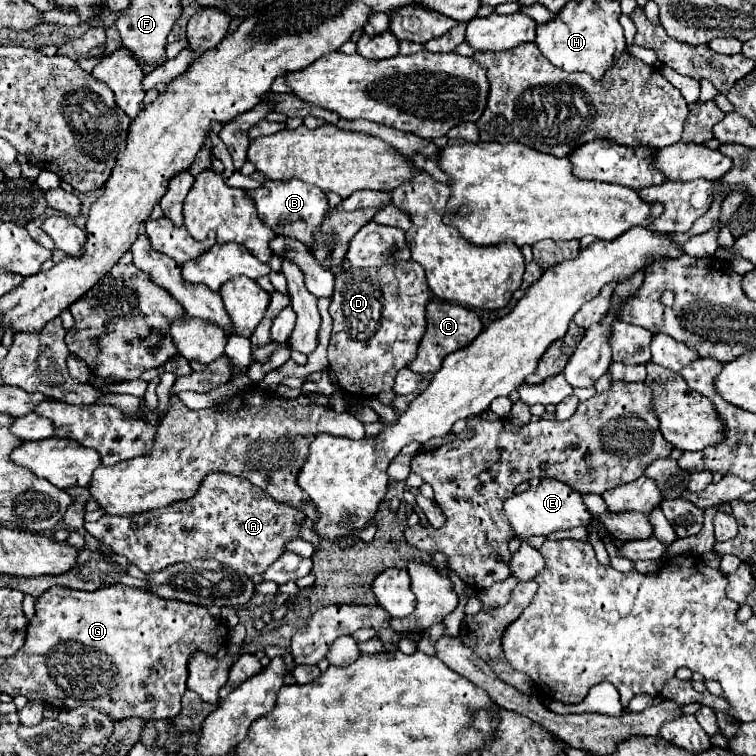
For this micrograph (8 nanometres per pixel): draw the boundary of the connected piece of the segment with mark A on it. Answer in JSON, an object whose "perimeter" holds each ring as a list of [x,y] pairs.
{"perimeter":[[[209,473],[203,479],[203,485],[199,485],[195,497],[189,497],[187,501],[175,501],[163,509],[151,509],[135,515],[103,515],[99,521],[85,523],[83,527],[91,537],[109,547],[113,553],[127,557],[143,573],[159,571],[179,561],[215,559],[223,567],[235,569],[239,575],[255,577],[263,575],[265,569],[283,553],[285,543],[297,537],[301,519],[303,513],[289,505],[271,501],[271,497],[267,497],[263,489],[255,489],[251,481],[243,481],[243,477],[231,477],[231,473]]]}

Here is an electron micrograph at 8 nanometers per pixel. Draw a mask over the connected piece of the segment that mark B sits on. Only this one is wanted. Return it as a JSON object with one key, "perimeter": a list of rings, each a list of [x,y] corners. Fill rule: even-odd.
{"perimeter":[[[299,179],[287,181],[287,183],[275,183],[267,181],[263,187],[249,191],[251,199],[255,201],[257,213],[265,225],[269,225],[277,235],[293,237],[305,245],[315,243],[315,233],[319,233],[319,225],[323,223],[323,217],[329,209],[325,193],[309,183],[303,183]]]}

